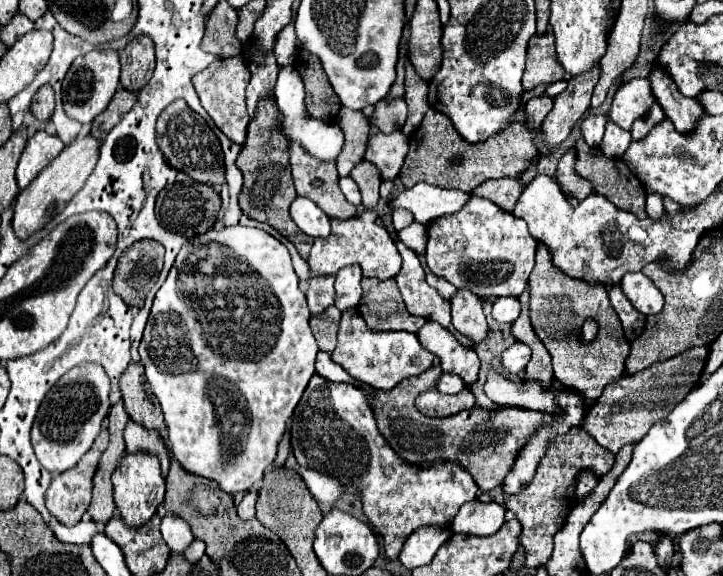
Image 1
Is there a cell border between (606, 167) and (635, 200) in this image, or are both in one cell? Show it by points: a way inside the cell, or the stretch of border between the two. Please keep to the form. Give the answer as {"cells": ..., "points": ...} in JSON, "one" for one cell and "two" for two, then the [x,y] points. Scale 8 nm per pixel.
{"cells":"one","points":[[623,193]]}

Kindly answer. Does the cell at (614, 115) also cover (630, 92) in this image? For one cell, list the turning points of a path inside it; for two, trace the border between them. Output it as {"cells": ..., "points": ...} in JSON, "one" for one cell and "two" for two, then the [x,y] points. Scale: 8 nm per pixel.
{"cells":"one","points":[[620,111]]}

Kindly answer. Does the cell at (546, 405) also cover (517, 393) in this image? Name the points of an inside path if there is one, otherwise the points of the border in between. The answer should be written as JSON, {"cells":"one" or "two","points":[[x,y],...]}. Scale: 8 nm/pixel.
{"cells":"one","points":[[532,397]]}

